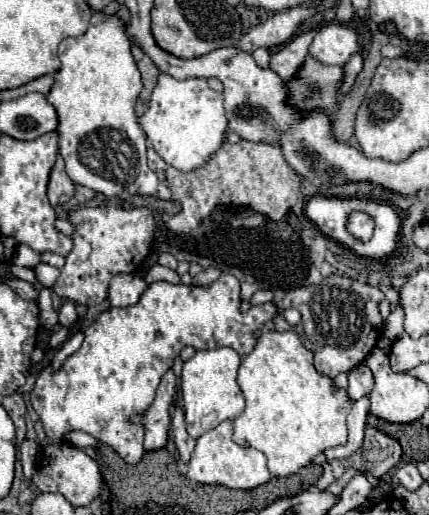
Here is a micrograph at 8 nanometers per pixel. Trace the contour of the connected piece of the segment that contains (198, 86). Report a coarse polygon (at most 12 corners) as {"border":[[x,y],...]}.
{"border":[[160,73],[140,117],[154,151],[180,171],[224,143],[222,93]]}

